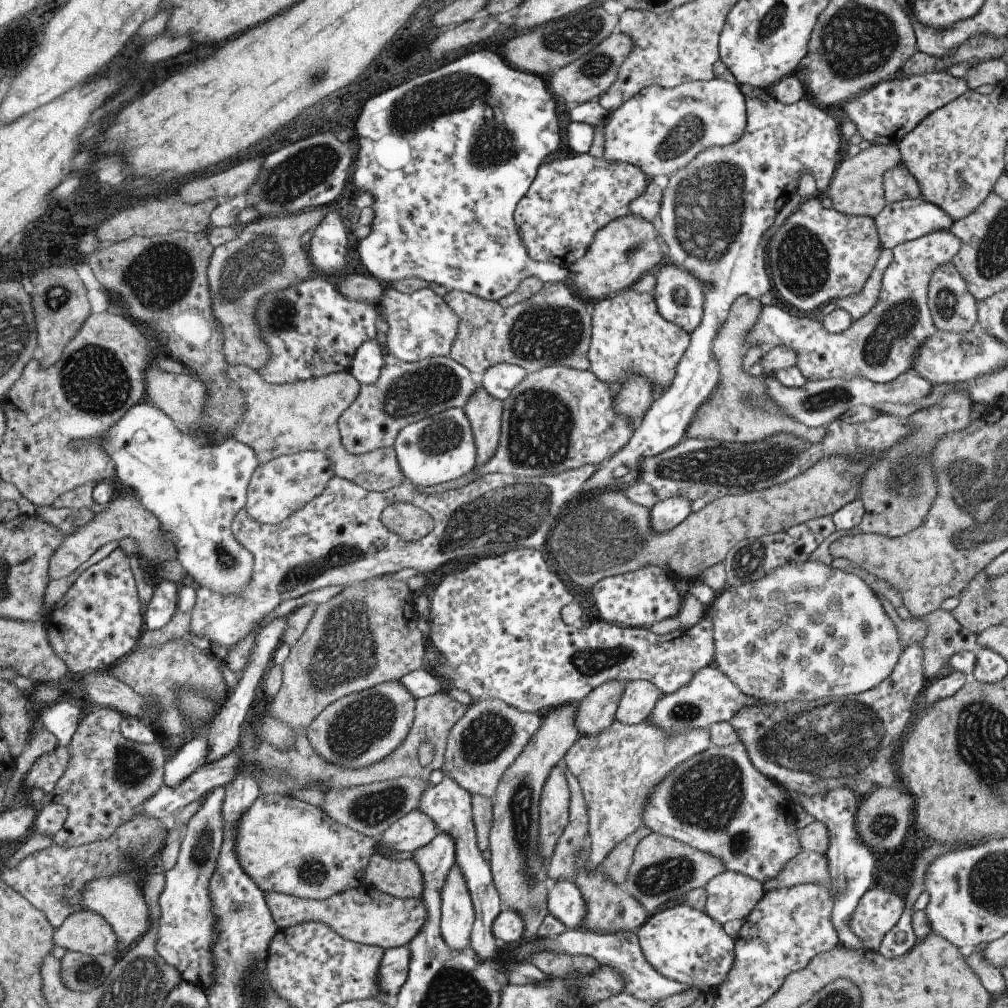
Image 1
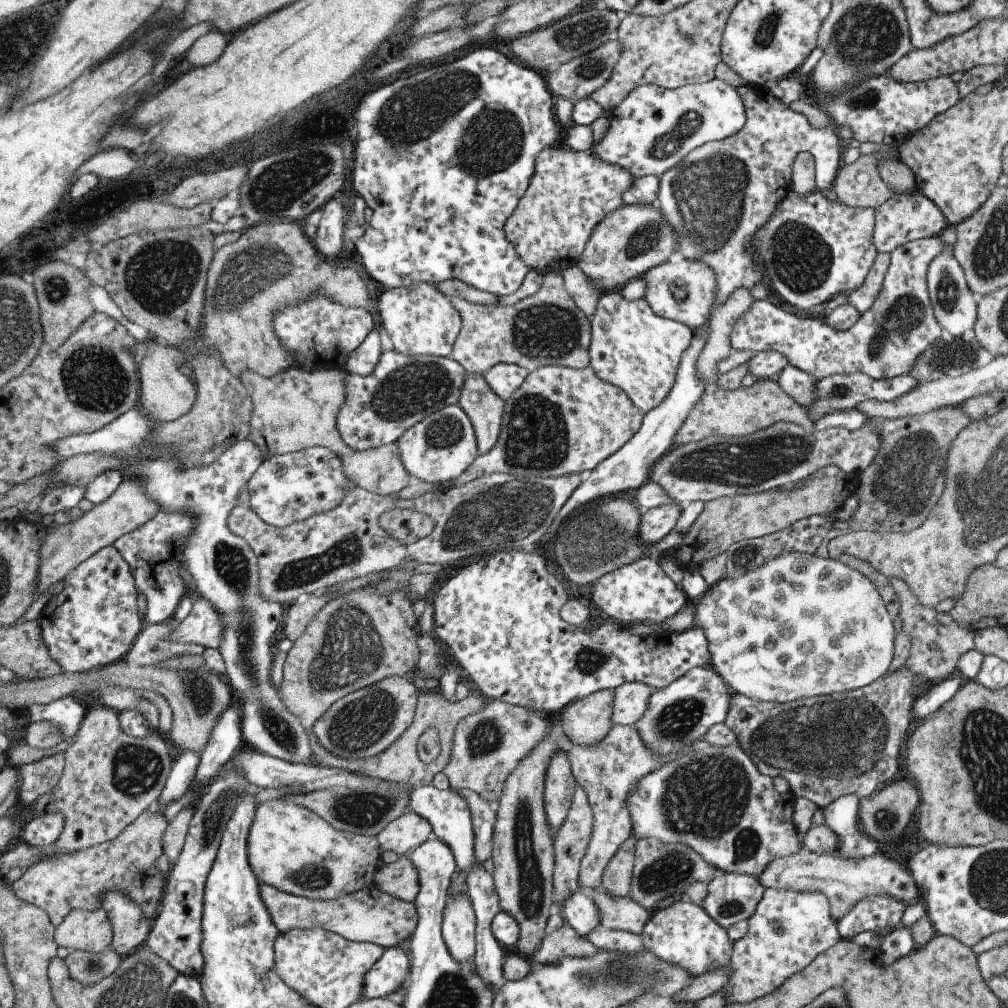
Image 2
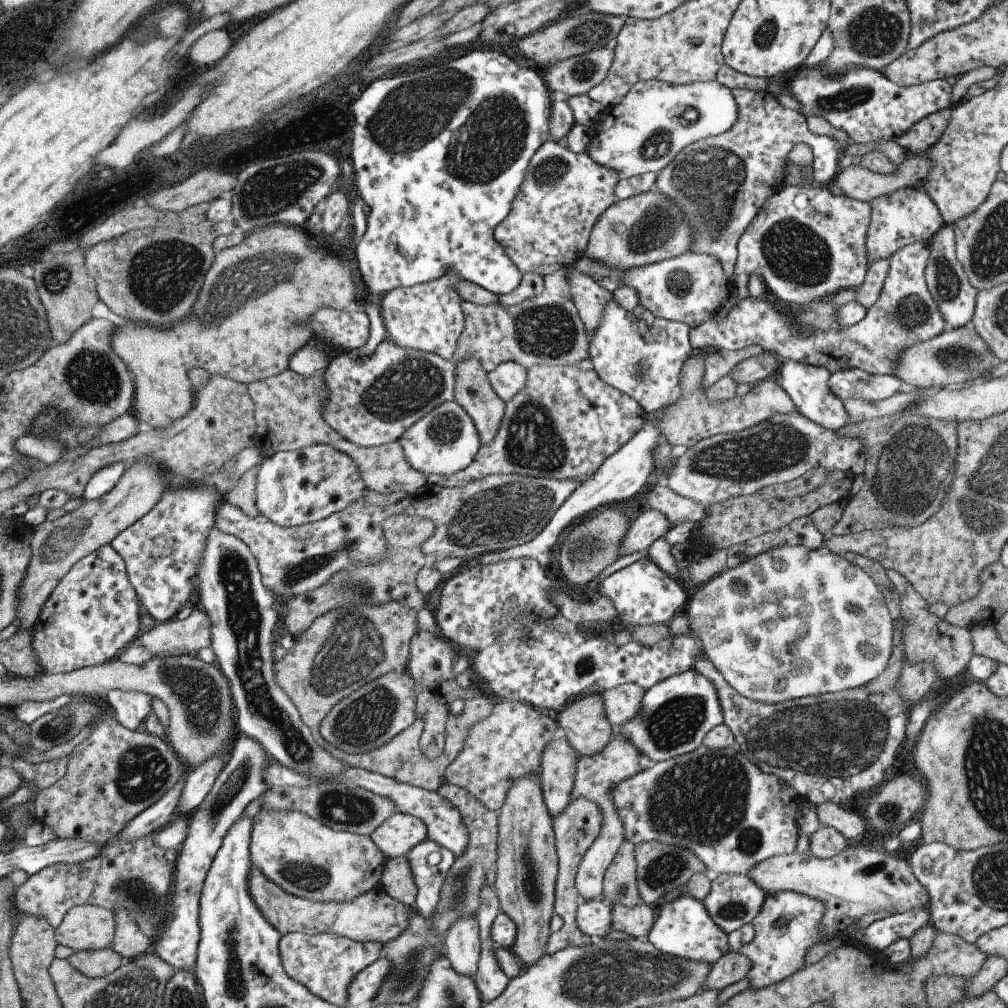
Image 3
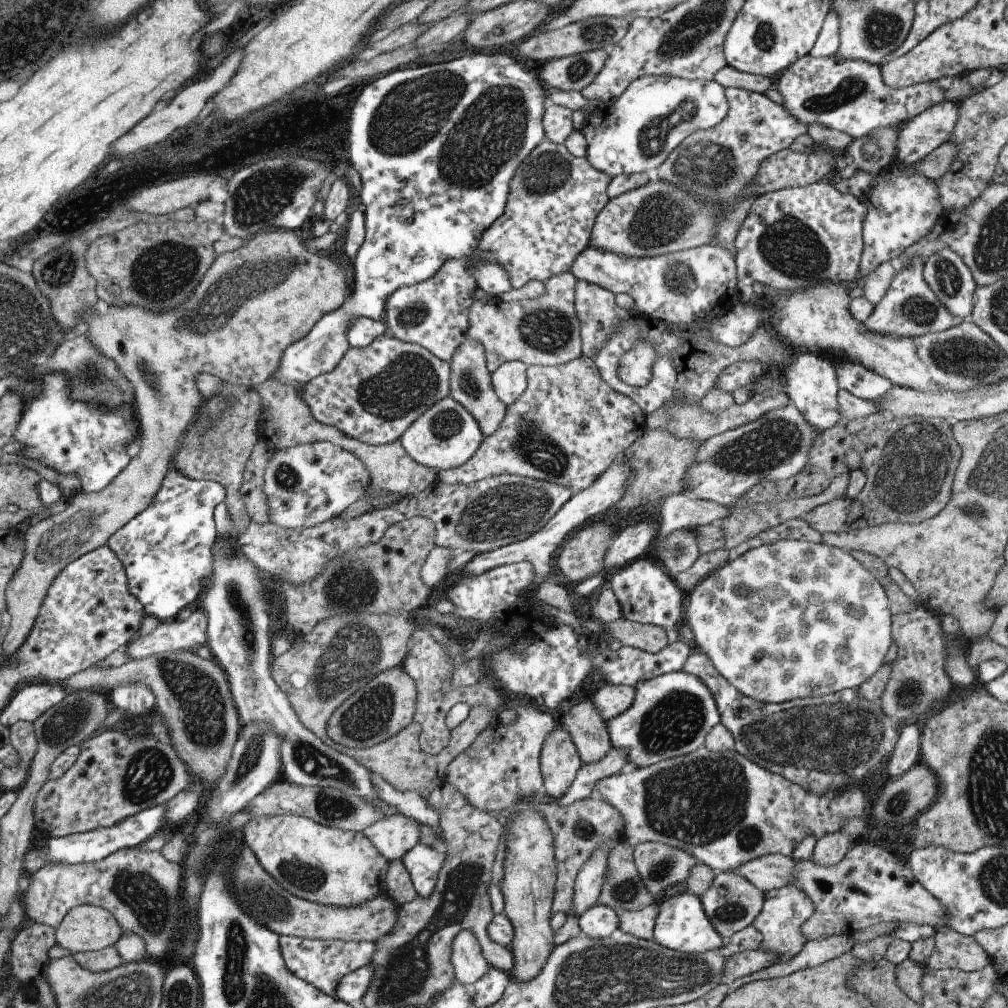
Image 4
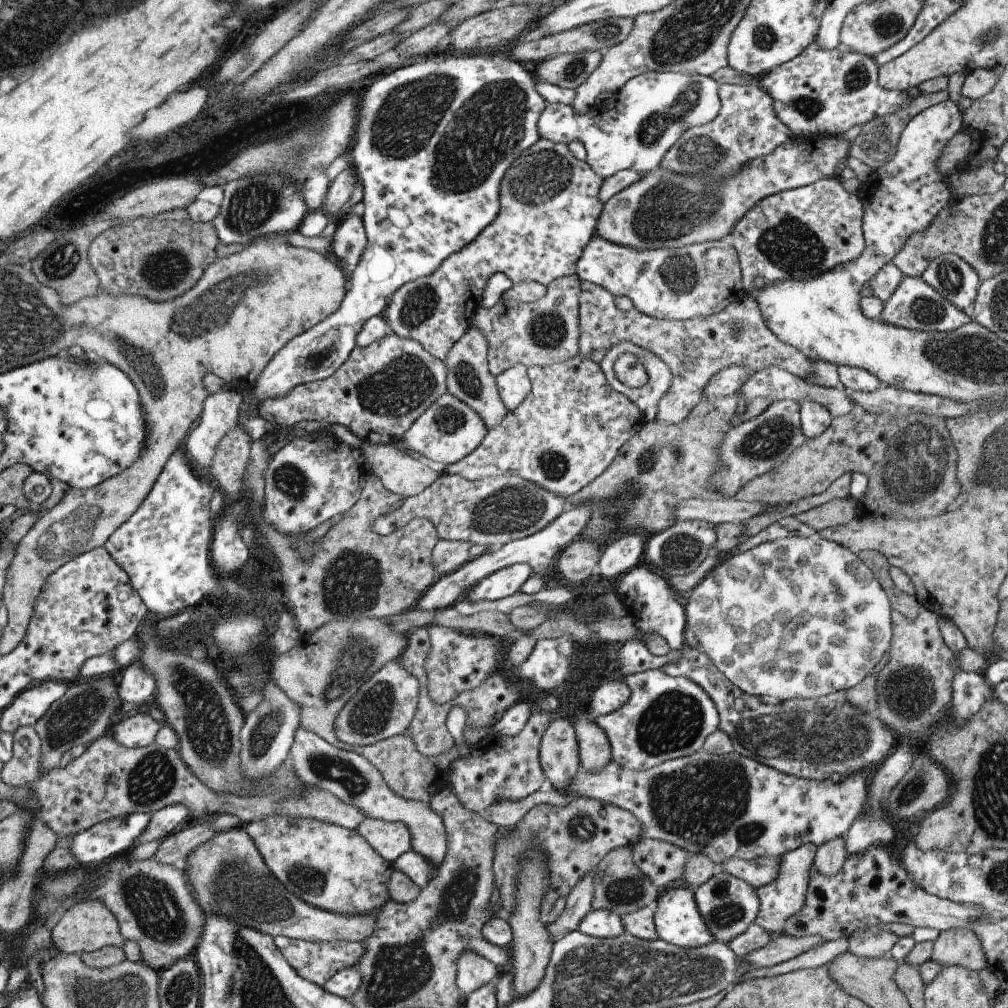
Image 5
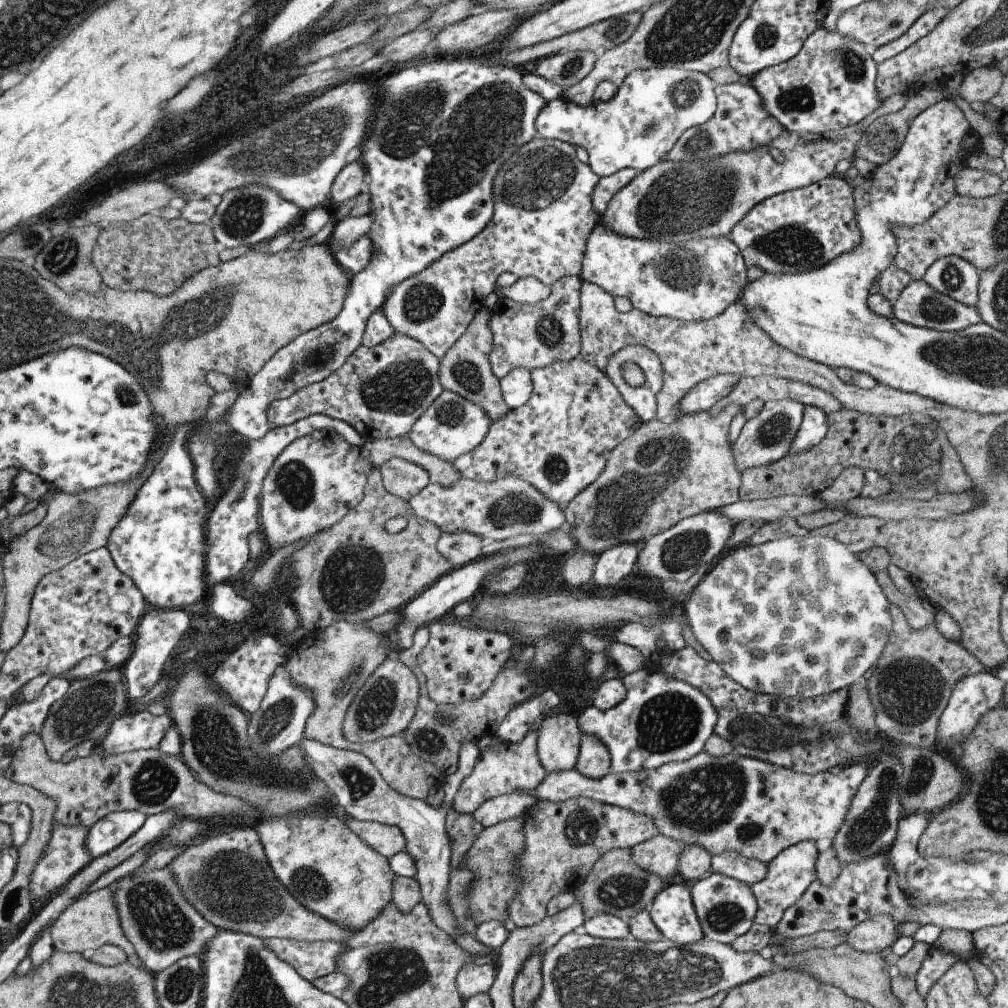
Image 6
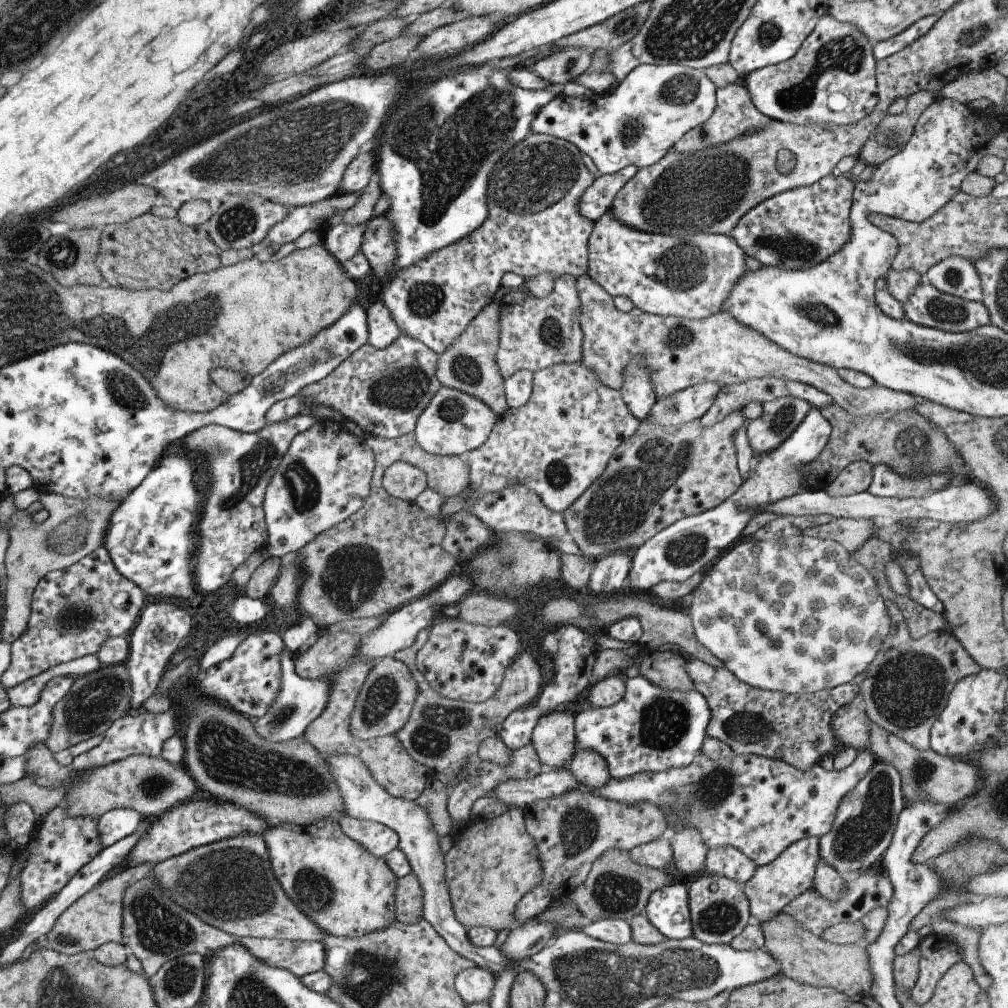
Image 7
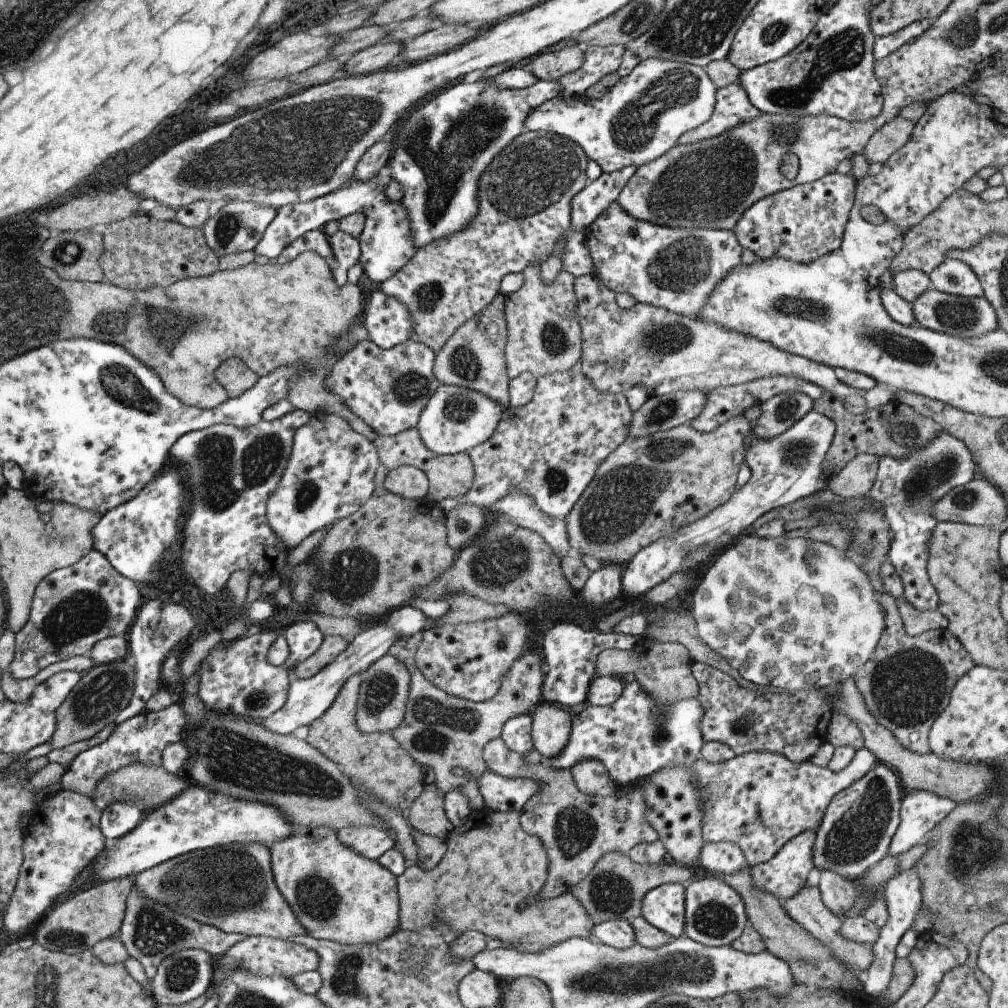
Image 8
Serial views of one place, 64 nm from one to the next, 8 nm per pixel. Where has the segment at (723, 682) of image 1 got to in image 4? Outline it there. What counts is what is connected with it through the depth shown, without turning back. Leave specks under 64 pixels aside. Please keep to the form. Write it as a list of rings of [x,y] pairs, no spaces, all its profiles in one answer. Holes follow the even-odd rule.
[[[670,672],[634,684],[634,704],[616,718],[606,721],[612,748],[628,752],[630,768],[686,756],[705,744],[708,733],[720,723],[718,706],[712,692],[693,674]]]

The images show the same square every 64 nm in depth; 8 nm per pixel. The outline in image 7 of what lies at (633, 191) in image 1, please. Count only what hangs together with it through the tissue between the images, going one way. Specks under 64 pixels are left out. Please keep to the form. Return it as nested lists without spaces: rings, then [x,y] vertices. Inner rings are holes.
[[[531,133],[512,146],[490,172],[486,190],[488,218],[484,224],[470,236],[430,254],[385,282],[379,296],[386,302],[402,335],[419,340],[440,356],[482,308],[494,300],[502,277],[519,274],[526,280],[537,274],[552,274],[556,281],[560,276],[586,275],[590,264],[588,241],[594,222],[580,214],[578,204],[596,176],[586,168],[582,155],[572,142],[540,133]]]

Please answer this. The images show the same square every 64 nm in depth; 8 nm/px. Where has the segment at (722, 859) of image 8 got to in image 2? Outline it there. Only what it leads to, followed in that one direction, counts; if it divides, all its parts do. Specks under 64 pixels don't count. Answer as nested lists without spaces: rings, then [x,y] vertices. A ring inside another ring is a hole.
[[[802,846],[801,852],[777,859],[758,879],[765,889],[789,889],[792,891],[817,891],[823,893],[831,907],[831,918],[840,921],[867,895],[891,897],[905,906],[922,902],[919,889],[906,867],[896,860],[886,858],[880,851],[860,861],[852,861],[835,855],[818,855]]]

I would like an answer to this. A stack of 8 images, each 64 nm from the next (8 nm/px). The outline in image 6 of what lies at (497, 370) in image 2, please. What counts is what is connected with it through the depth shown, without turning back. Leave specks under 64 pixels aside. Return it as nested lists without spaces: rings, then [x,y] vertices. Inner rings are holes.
[[[516,368],[500,379],[504,402],[509,410],[521,407],[530,398],[533,391],[531,370]]]

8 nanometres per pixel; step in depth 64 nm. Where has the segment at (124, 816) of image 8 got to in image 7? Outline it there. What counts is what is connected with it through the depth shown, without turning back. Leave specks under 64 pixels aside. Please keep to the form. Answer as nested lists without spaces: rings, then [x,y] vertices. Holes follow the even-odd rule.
[[[116,808],[106,811],[98,821],[98,842],[105,848],[130,836],[144,820],[140,811],[132,808]]]

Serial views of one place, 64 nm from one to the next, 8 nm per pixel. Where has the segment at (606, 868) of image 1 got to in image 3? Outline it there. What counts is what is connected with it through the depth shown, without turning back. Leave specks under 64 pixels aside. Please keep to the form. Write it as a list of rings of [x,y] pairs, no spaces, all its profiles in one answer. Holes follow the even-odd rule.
[[[624,841],[616,852],[603,878],[601,900],[612,906],[642,906],[636,882],[635,846]]]

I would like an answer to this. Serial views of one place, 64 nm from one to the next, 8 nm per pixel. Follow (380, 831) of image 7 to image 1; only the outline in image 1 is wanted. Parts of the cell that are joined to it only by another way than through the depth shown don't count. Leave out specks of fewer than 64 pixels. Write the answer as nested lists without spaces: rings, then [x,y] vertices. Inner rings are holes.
[[[417,809],[392,824],[380,837],[380,844],[398,853],[414,853],[432,843],[438,835],[439,831],[430,816]]]

